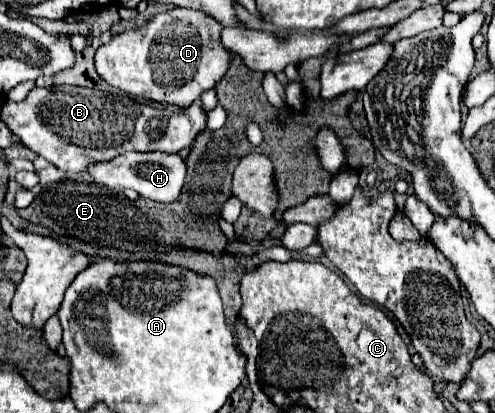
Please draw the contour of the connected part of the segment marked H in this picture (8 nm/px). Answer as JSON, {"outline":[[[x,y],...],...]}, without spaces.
{"outline":[[[121,153],[117,159],[91,163],[85,173],[99,185],[107,185],[113,191],[123,189],[135,189],[141,197],[169,203],[179,197],[179,191],[183,187],[185,179],[185,161],[179,155],[167,155],[167,153]]]}

